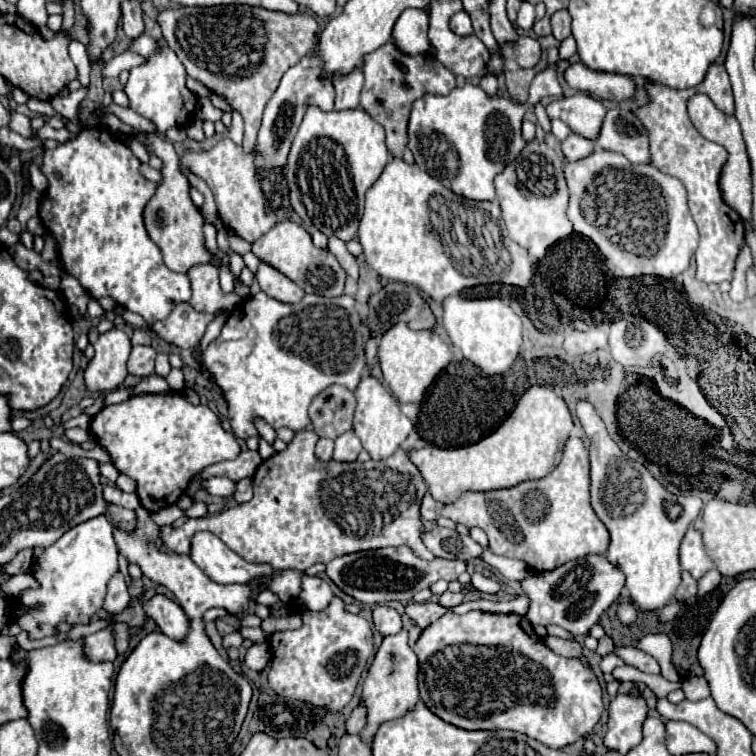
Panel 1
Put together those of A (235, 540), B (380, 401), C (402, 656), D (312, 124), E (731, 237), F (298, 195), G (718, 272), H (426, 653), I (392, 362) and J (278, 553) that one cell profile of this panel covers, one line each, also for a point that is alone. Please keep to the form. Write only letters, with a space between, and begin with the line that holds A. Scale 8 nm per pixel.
A J
B
C
D F
E G
H
I

